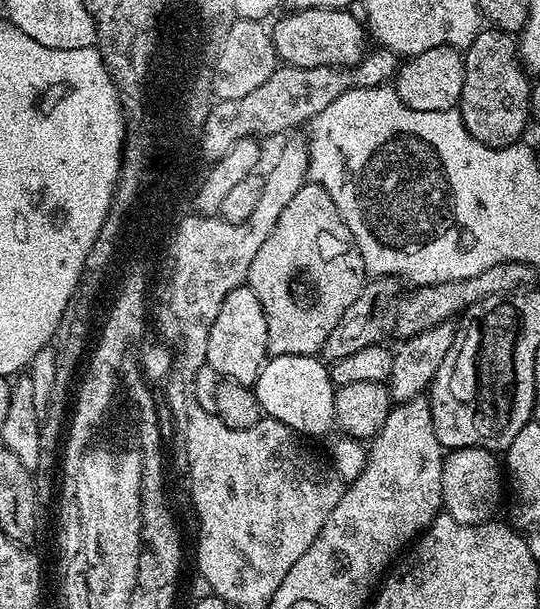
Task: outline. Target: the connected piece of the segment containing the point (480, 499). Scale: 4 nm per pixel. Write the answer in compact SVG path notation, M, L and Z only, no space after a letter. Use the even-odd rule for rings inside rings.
M468 446L451 450L445 454L443 476L441 477L441 505L444 513L451 516L451 520L459 520L459 524L468 526L483 526L494 517L497 505L501 502L501 478L503 482L503 466L498 455L491 450L484 450L481 446Z

